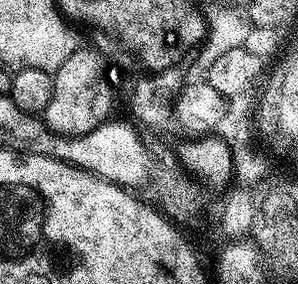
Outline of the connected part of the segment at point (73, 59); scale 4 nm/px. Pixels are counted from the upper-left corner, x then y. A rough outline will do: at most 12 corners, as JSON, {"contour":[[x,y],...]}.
{"contour":[[77,48],[42,116],[80,136],[113,115],[105,53]]}

